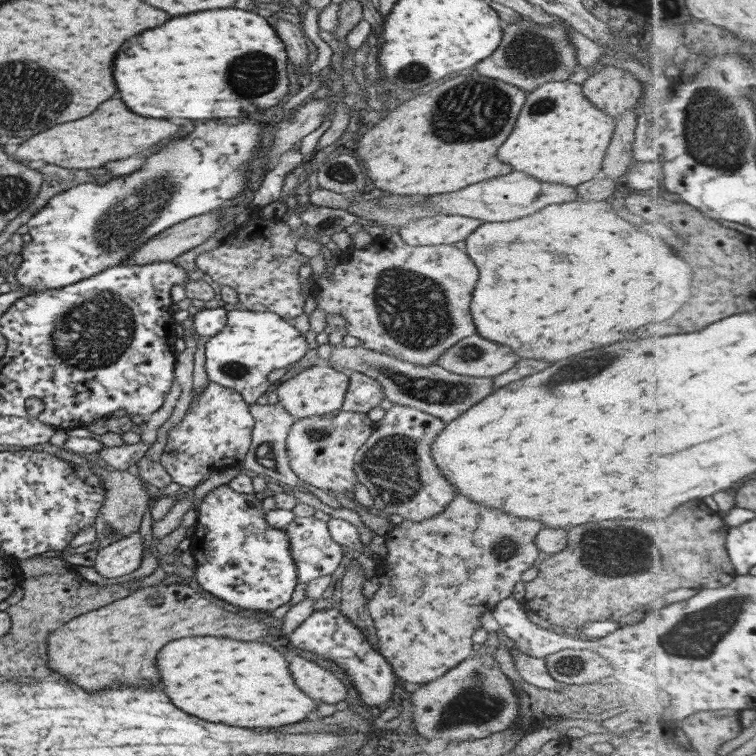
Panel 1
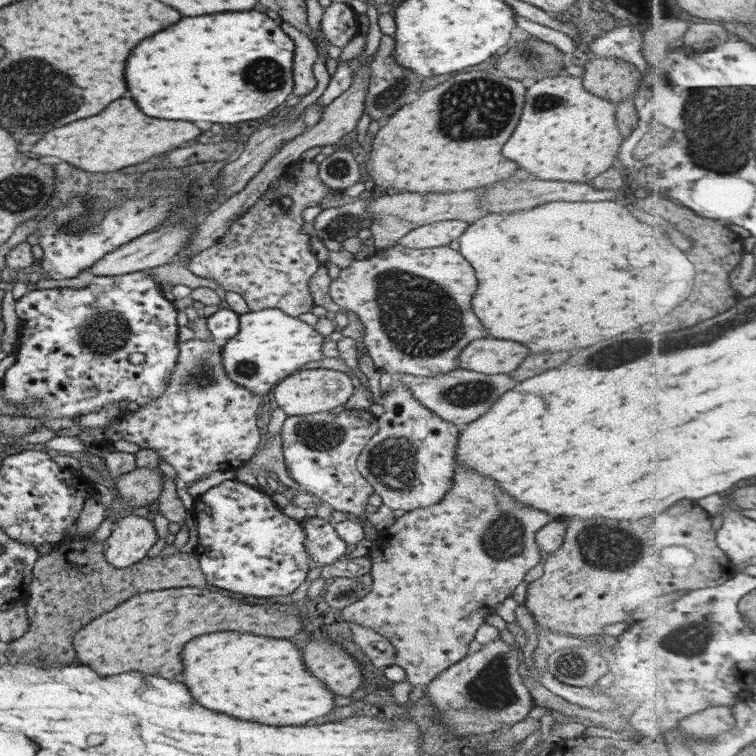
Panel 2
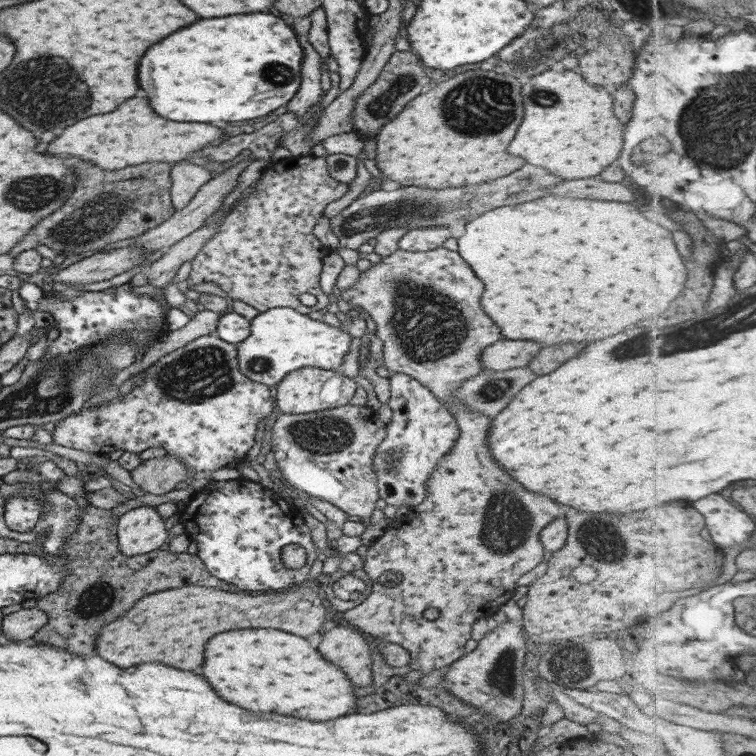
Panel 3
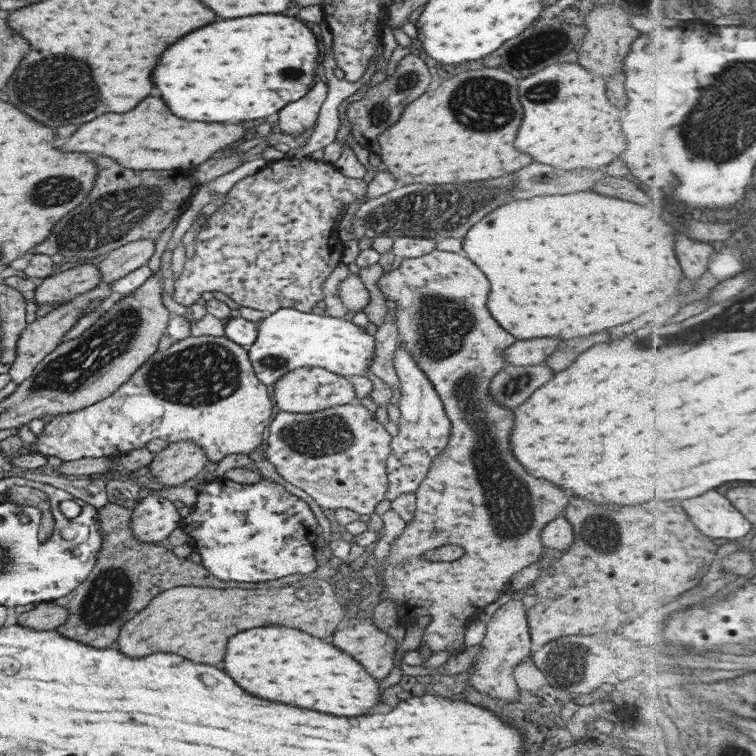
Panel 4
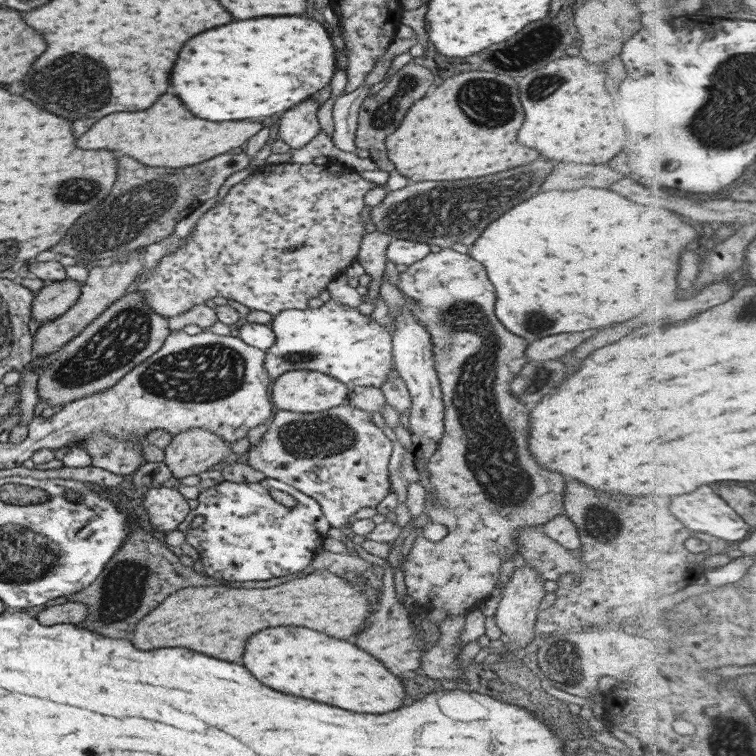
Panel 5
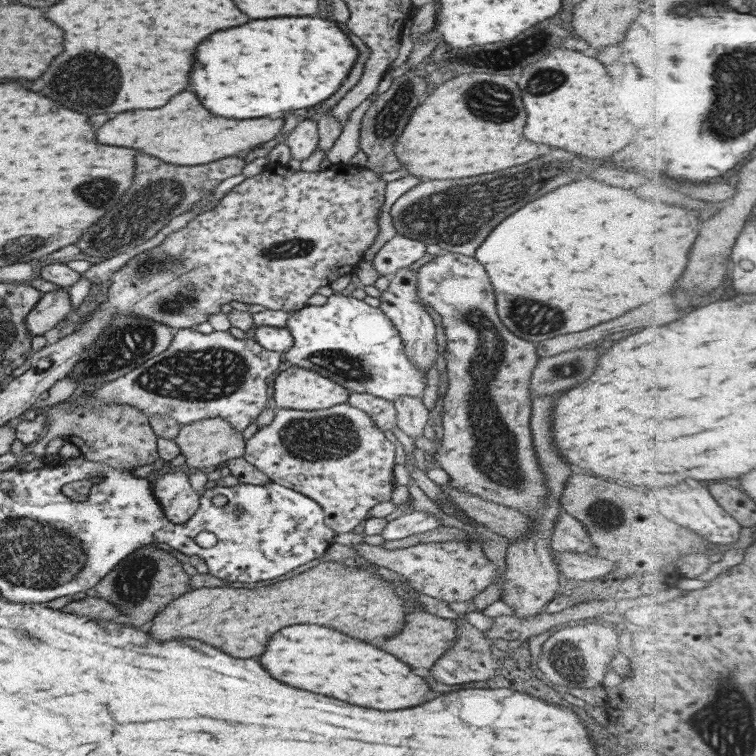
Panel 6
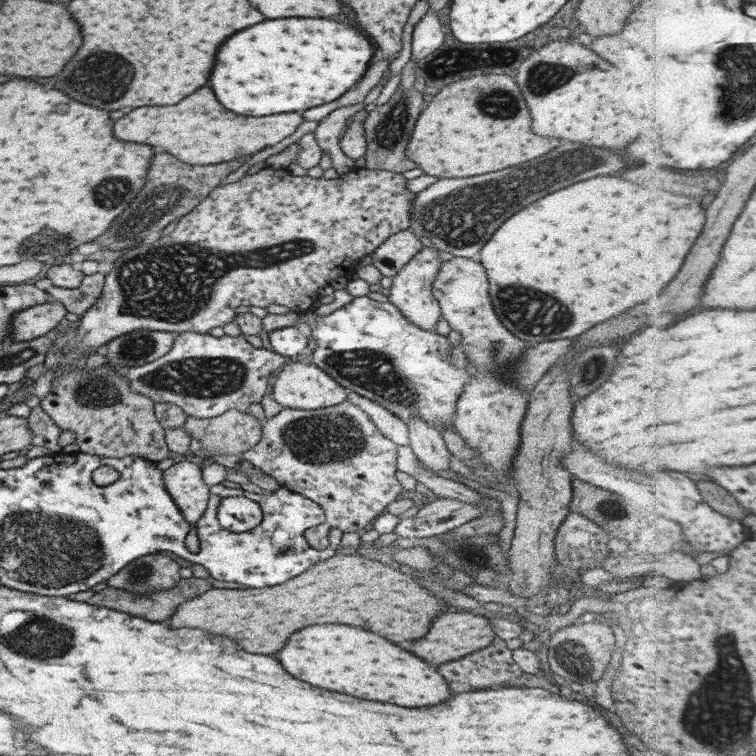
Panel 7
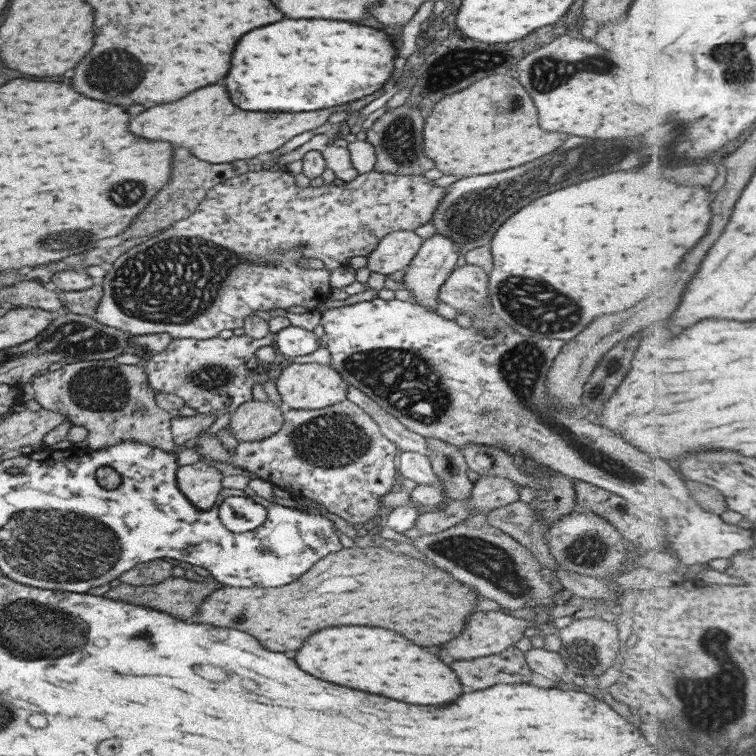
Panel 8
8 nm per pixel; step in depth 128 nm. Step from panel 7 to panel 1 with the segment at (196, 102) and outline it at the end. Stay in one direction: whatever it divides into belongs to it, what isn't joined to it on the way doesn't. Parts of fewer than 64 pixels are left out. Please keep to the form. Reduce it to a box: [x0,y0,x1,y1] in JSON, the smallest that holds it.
[16,98,182,168]

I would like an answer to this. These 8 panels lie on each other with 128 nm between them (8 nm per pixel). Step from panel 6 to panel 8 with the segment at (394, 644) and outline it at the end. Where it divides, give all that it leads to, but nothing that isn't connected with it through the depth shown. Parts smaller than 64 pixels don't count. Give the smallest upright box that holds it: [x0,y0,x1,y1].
[442,611,524,660]

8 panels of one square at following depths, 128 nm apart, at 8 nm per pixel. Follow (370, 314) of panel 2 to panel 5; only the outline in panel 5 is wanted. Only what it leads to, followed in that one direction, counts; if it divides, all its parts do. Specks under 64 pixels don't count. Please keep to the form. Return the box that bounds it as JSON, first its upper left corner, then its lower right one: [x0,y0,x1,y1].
[398,249,564,617]

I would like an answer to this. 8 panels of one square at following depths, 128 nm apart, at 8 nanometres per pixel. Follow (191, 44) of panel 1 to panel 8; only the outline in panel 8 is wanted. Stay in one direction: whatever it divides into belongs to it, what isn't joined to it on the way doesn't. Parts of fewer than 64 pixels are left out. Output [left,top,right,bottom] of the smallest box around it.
[224,20,398,112]

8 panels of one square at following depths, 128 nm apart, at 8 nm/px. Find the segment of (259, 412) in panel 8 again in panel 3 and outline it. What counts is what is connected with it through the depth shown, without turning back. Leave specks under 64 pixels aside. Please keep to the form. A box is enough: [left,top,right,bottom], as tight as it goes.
[130,454,191,494]

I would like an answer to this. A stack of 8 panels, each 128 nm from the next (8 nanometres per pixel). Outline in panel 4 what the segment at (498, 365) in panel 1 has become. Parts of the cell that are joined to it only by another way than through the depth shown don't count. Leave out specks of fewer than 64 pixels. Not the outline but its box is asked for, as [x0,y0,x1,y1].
[502,338,560,365]

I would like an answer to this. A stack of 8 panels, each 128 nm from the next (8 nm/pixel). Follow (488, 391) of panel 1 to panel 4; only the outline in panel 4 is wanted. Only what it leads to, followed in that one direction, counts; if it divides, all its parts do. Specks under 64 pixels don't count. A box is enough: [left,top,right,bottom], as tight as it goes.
[489,362,554,409]

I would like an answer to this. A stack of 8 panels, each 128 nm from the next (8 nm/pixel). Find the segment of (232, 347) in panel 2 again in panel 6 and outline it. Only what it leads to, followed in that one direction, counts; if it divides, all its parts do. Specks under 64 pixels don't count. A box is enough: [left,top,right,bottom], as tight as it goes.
[286,294,428,403]

